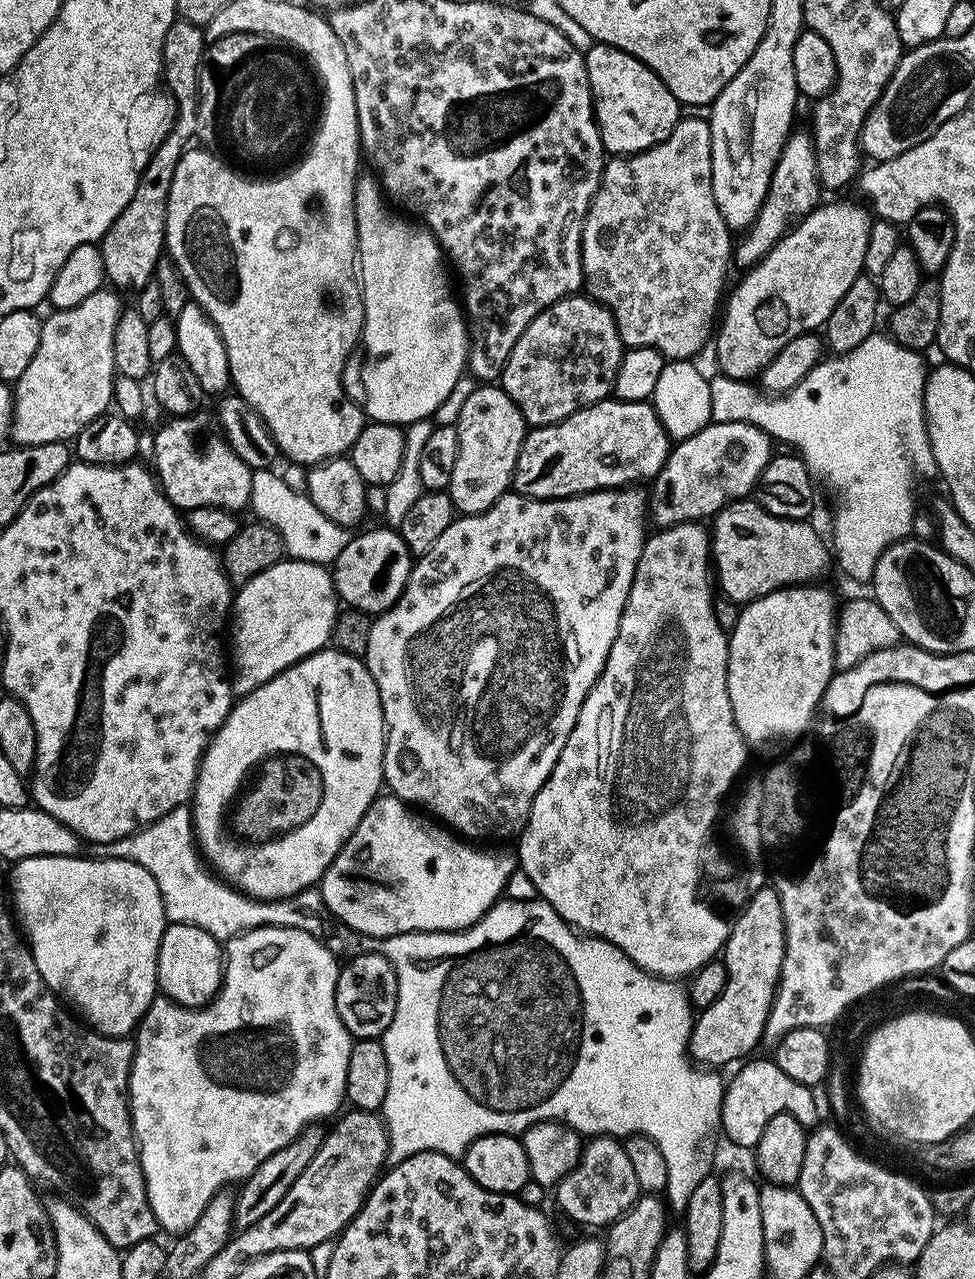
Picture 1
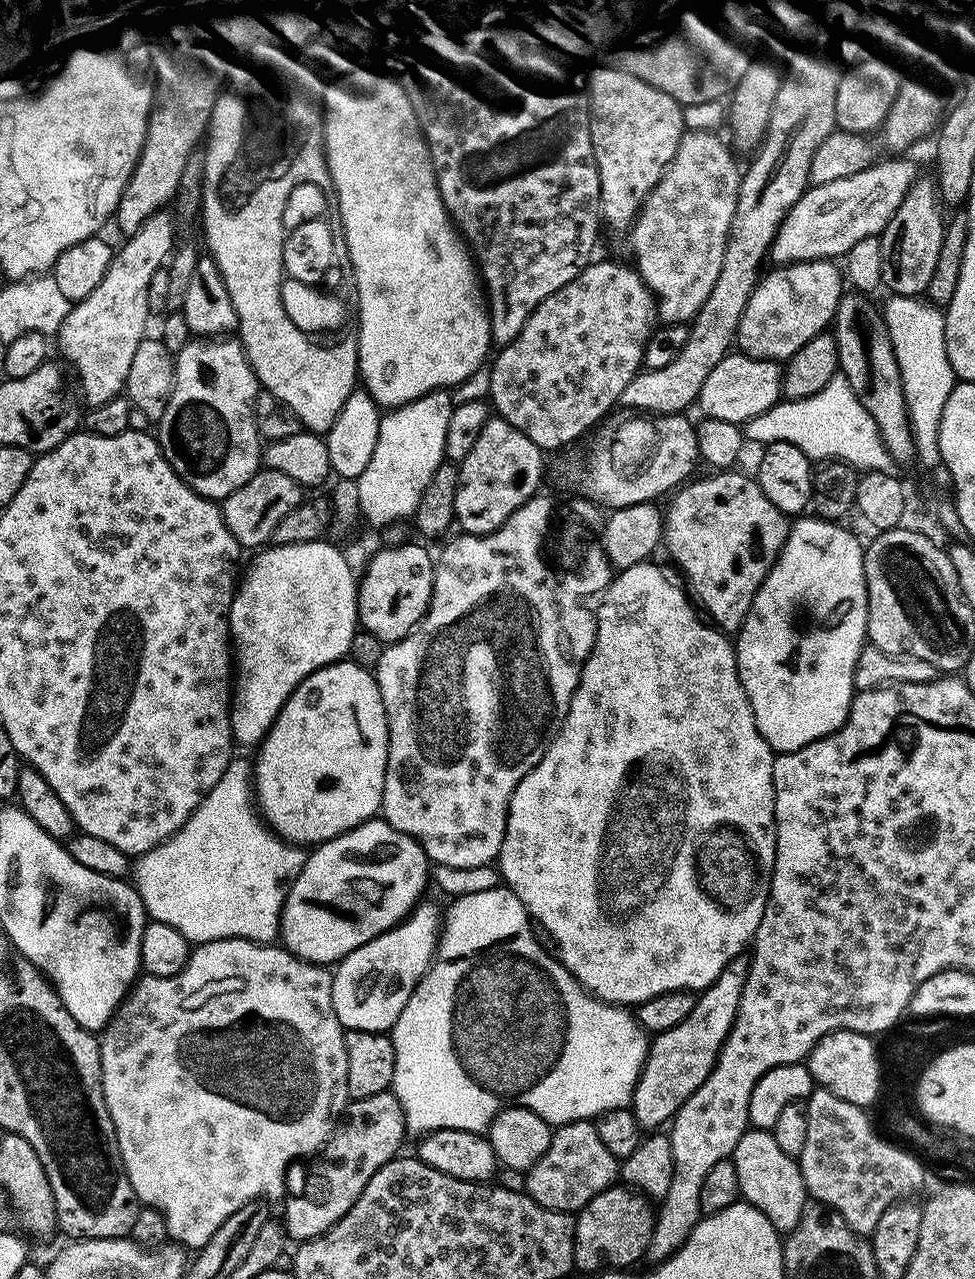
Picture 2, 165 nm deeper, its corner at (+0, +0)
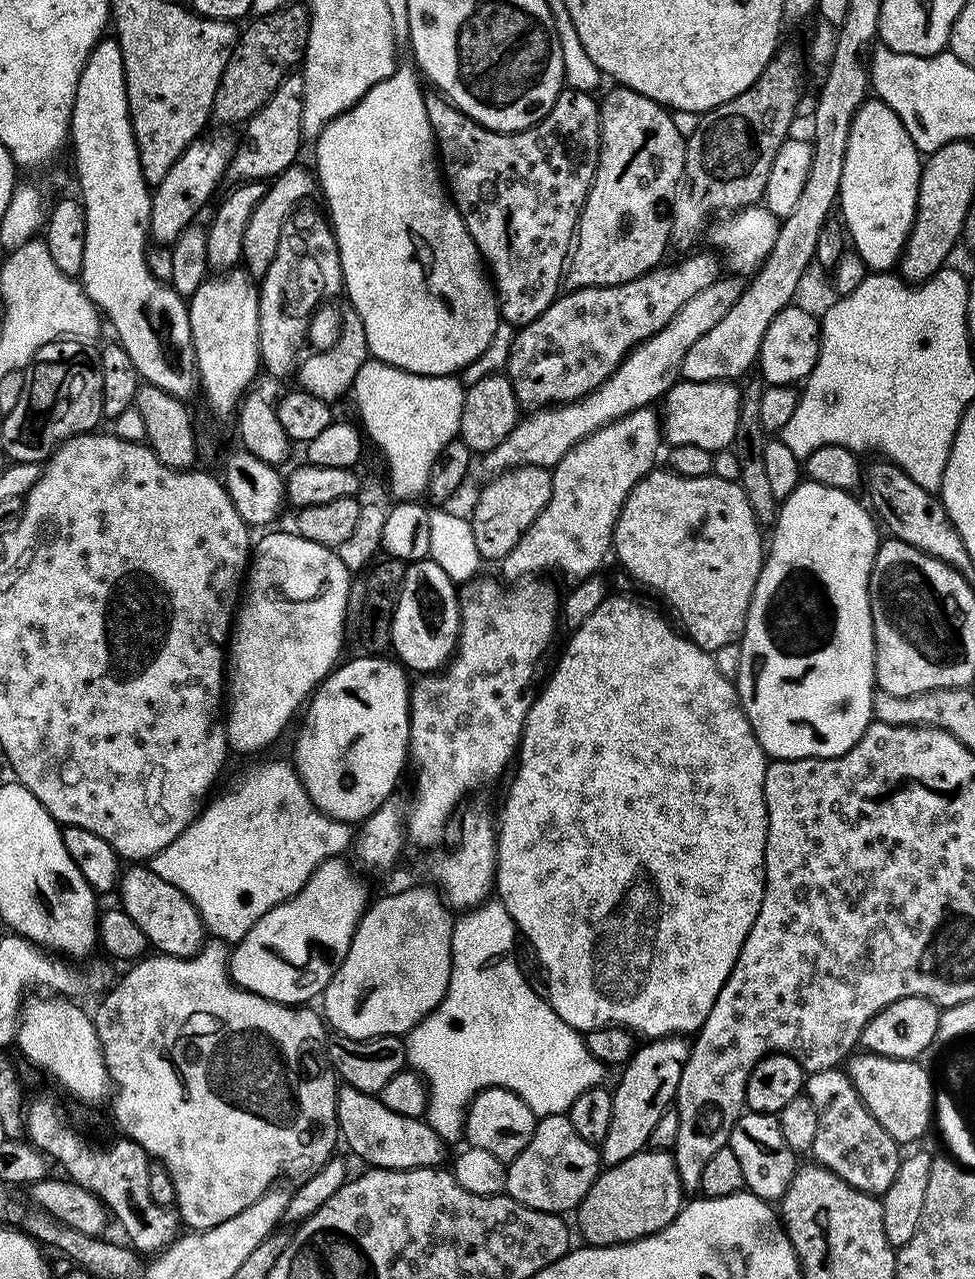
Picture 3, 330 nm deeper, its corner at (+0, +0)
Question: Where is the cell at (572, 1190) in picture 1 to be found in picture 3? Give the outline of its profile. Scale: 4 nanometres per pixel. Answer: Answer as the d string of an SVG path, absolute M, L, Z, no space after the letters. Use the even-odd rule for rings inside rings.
M568 1115L542 1116L536 1121L534 1138L530 1138L526 1150L522 1150L522 1154L518 1154L518 1158L507 1165L505 1189L507 1195L522 1202L522 1206L568 1214L580 1207L582 1198L586 1198L590 1186L594 1186L601 1171L599 1147L574 1130Z

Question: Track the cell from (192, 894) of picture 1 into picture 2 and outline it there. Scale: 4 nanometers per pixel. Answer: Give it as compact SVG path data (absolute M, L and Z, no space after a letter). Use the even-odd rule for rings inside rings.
M234 756L227 764L223 776L215 783L204 796L202 802L197 806L187 821L170 838L166 838L154 850L135 857L130 864L130 880L134 885L137 894L142 898L144 910L149 921L157 920L182 934L193 945L209 944L215 940L255 940L258 944L271 945L277 939L280 927L280 911L284 909L284 899L288 897L288 888L298 878L306 859L306 852L303 847L290 844L280 839L272 829L264 823L254 803L254 766L248 759Z

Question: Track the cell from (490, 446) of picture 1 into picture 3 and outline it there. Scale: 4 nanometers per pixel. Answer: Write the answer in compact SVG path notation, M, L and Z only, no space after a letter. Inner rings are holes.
M519 464L507 472L493 475L489 480L492 481L485 488L479 489L470 519L481 561L499 562L514 550L514 546L518 546L522 534L526 534L538 514L542 514L546 502L550 502L552 473L547 468Z

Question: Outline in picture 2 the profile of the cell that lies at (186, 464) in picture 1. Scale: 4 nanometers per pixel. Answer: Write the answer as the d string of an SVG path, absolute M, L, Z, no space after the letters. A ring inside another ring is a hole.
M192 338L183 347L182 352L176 354L175 357L174 390L170 394L170 402L166 404L162 418L158 421L160 449L166 462L170 462L170 466L178 474L178 478L182 478L182 482L189 484L199 496L205 496L207 500L222 502L230 494L234 494L234 490L238 490L238 486L246 486L246 482L250 482L250 478L254 478L254 474L259 472L262 467L262 437L256 428L256 393L261 391L260 382L246 358L244 347L236 338Z

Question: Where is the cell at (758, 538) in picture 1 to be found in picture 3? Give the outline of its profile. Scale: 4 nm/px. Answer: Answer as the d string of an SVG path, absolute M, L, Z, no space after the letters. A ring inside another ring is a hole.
M653 470L648 475L643 476L636 485L634 490L630 490L630 494L626 498L626 502L620 511L620 517L616 523L616 532L612 535L614 545L614 556L620 559L620 564L637 580L640 584L645 584L648 588L653 588L658 595L664 596L664 600L670 607L676 611L678 619L684 623L683 631L688 639L692 640L700 648L713 654L719 653L719 648L724 648L727 644L735 645L740 637L744 635L744 623L746 622L746 614L750 610L750 602L754 594L754 586L758 582L758 574L764 565L764 557L766 555L766 540L760 537L762 525L756 519L754 510L751 509L750 502L743 492L739 483L735 480L723 480L714 475L707 476L679 476L671 470Z

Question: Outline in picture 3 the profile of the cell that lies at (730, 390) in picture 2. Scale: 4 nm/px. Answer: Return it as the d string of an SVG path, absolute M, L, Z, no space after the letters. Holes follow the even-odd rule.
M681 379L666 393L662 411L662 436L669 445L698 446L713 454L727 449L736 439L741 389L726 380L690 382Z

